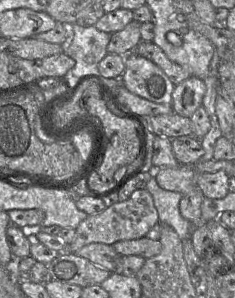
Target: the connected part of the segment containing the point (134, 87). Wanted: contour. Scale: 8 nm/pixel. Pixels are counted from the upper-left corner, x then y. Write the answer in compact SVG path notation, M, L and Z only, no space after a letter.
M135 53L125 58L121 84L131 93L156 104L171 105L175 85L153 62Z

